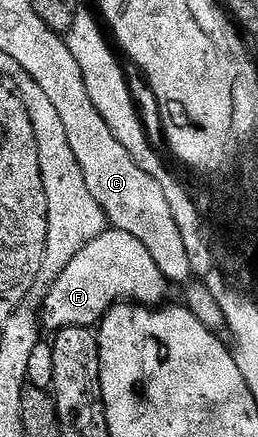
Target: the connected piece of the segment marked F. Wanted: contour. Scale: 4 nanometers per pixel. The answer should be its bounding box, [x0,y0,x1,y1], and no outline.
[40,230,172,333]

